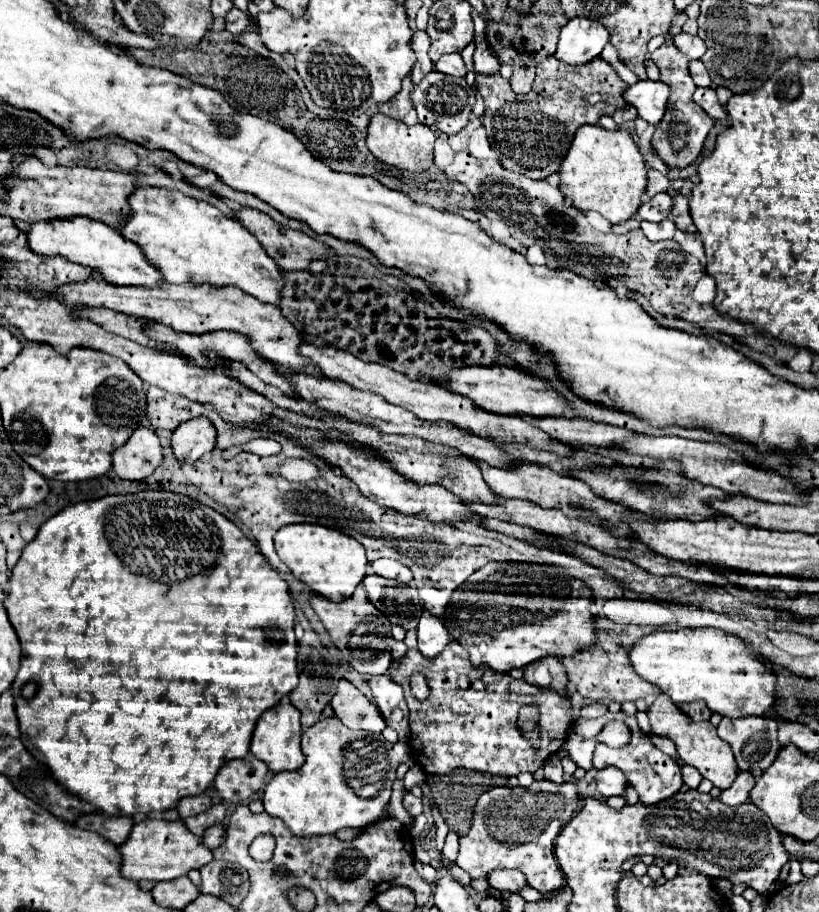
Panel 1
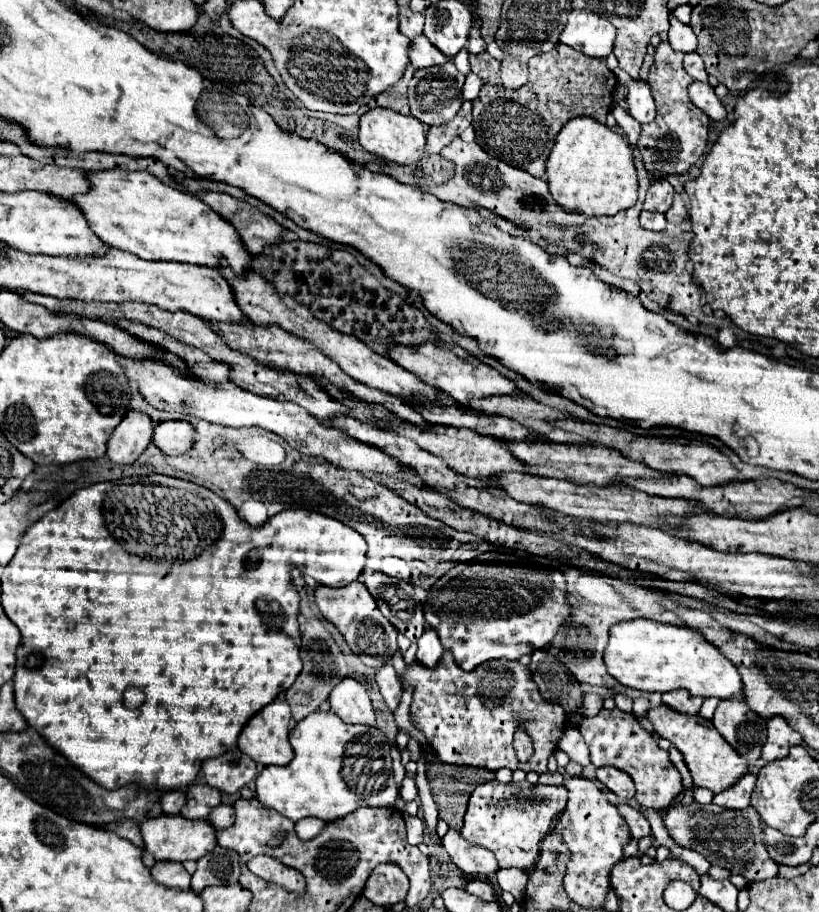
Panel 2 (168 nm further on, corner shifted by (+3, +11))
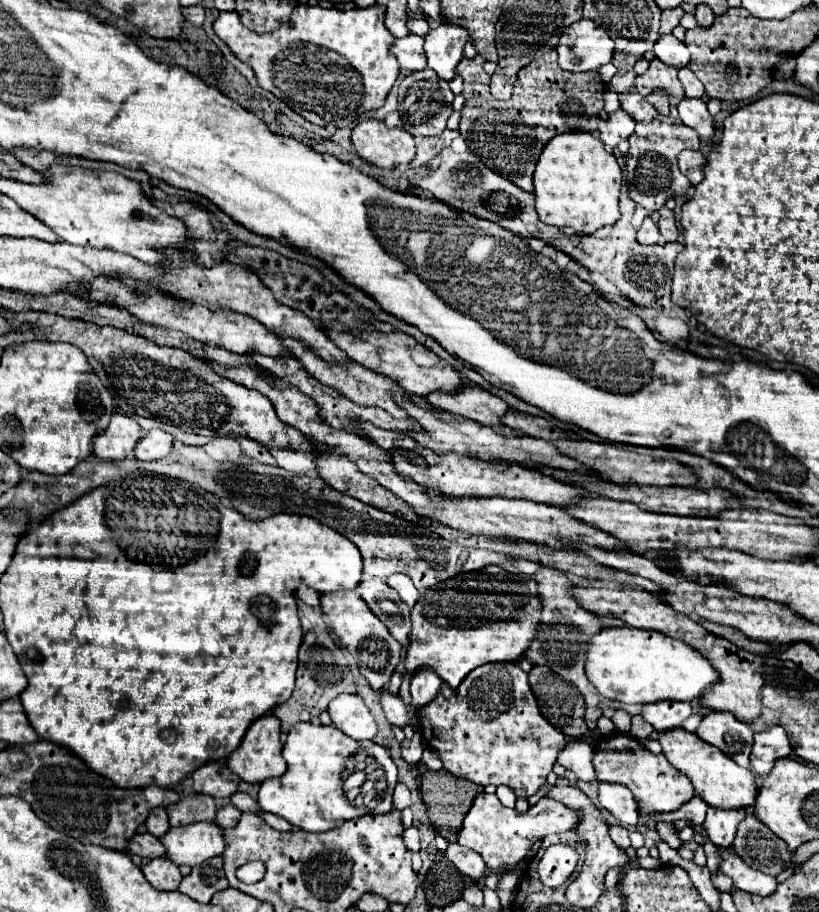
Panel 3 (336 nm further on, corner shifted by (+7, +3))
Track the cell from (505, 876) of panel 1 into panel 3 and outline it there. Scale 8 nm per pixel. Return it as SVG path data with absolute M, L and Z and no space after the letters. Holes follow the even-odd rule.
M458 843L448 845L446 857L460 873L464 873L464 875L468 875L472 879L480 879L488 871L488 867L484 865L484 861L482 861L482 857L478 853L472 853L470 849L464 849Z

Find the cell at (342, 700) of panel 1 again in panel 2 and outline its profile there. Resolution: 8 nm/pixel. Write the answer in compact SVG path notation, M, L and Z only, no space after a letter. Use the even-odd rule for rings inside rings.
M344 677L330 693L330 705L332 711L344 721L344 723L364 723L364 725L376 725L376 715L372 701L368 697L368 691L362 687L360 681L352 677Z

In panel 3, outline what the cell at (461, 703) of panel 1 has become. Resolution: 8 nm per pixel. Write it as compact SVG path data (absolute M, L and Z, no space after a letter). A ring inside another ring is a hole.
M516 663L482 665L480 669L474 669L458 689L448 691L442 687L440 697L436 697L432 705L418 709L418 721L424 741L440 755L446 771L482 787L488 783L508 785L516 797L534 795L538 787L546 783L558 753L568 745L568 739L540 715L536 697L528 685L528 673Z

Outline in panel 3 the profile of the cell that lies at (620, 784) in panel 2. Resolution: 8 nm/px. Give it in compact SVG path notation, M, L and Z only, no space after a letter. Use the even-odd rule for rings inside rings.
M600 783L598 799L600 799L602 809L610 811L626 827L638 825L638 805L636 805L632 793L628 793L628 789L624 789L624 785Z

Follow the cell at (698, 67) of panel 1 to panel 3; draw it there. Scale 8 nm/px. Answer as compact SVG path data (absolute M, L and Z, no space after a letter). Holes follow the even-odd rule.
M682 67L680 73L678 73L678 79L686 91L686 97L690 99L700 99L704 95L704 85L700 83L700 79L688 69L688 67Z

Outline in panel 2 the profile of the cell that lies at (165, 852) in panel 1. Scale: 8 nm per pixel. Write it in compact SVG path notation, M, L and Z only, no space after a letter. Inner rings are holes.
M160 815L160 817L146 817L140 823L140 833L144 839L144 849L156 859L156 861L176 861L182 863L186 859L198 861L206 853L210 853L216 847L216 831L208 825L208 821L192 821L184 819L182 815Z

